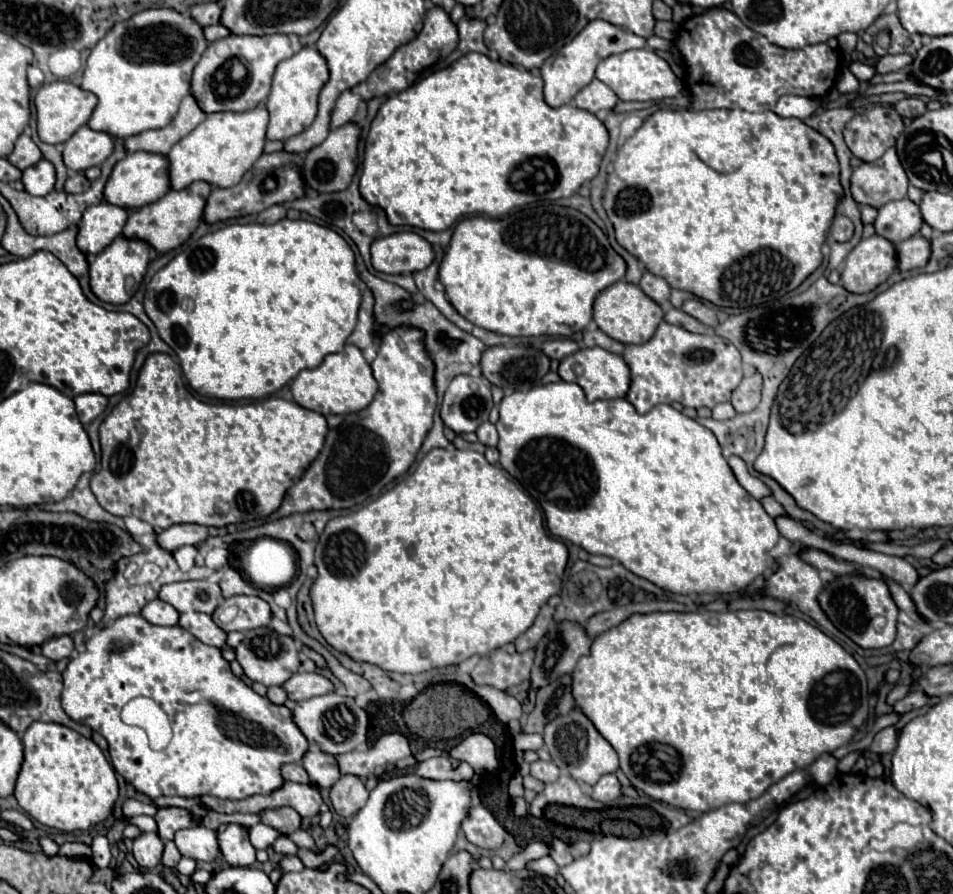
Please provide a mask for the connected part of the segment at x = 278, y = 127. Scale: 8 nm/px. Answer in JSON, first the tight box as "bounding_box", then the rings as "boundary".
{"bounding_box":[266,47,328,141],"boundary":[[[304,47],[298,53],[294,53],[290,59],[284,59],[276,67],[272,79],[272,91],[266,99],[266,109],[270,113],[266,137],[286,141],[292,135],[298,135],[300,131],[308,129],[312,125],[312,119],[316,119],[318,93],[326,81],[328,81],[328,65],[326,59],[316,49]]]}

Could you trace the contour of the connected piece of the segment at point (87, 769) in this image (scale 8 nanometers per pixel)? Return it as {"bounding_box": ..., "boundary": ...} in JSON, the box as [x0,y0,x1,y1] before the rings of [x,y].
{"bounding_box":[14,721,118,831],"boundary":[[[36,721],[26,729],[22,741],[24,763],[14,797],[30,817],[60,831],[84,831],[110,815],[118,799],[118,781],[112,765],[92,739],[58,723]]]}

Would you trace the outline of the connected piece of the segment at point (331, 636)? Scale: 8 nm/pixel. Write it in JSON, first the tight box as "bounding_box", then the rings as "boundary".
{"bounding_box":[310,449,568,673],"boundary":[[[432,449],[416,467],[412,475],[400,481],[394,489],[380,495],[376,501],[366,505],[364,509],[334,517],[326,523],[324,533],[316,545],[316,567],[318,579],[310,589],[316,625],[326,639],[328,645],[334,649],[348,653],[354,661],[366,661],[372,665],[382,667],[384,671],[396,673],[424,673],[428,669],[456,665],[460,661],[470,659],[472,655],[484,655],[498,647],[512,643],[518,635],[532,627],[540,607],[560,591],[562,575],[568,563],[568,549],[562,541],[548,537],[544,529],[542,511],[538,505],[512,481],[502,467],[490,465],[484,455],[470,451],[470,449]]]}

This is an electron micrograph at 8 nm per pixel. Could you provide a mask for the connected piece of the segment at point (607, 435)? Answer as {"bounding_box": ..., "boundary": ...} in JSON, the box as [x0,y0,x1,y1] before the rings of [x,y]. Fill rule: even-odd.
{"bounding_box":[496,383,778,593],"boundary":[[[548,383],[532,387],[530,391],[514,391],[500,401],[500,419],[496,423],[498,429],[498,451],[500,465],[534,497],[546,515],[548,531],[560,539],[572,541],[580,545],[588,553],[600,553],[620,561],[628,571],[648,579],[650,583],[672,591],[672,593],[736,593],[748,587],[758,575],[764,573],[766,567],[774,563],[770,549],[778,543],[778,529],[774,519],[764,511],[762,503],[752,499],[750,493],[736,481],[730,465],[726,463],[722,449],[714,437],[714,433],[702,427],[698,421],[686,417],[682,411],[676,411],[670,405],[656,405],[646,415],[636,413],[634,405],[628,399],[608,399],[608,401],[588,401],[582,387],[578,383]]]}

